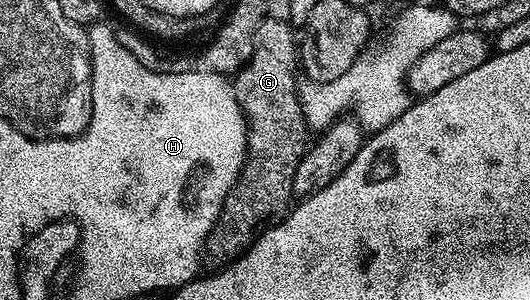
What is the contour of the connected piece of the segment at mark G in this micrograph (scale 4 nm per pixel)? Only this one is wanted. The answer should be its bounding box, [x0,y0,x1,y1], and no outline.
[204,18,308,266]

